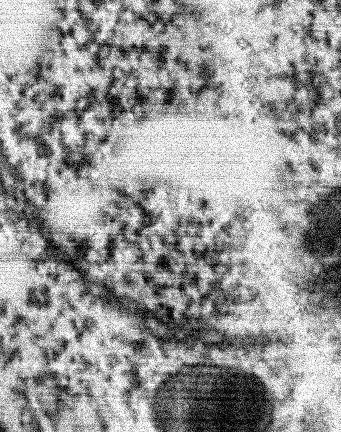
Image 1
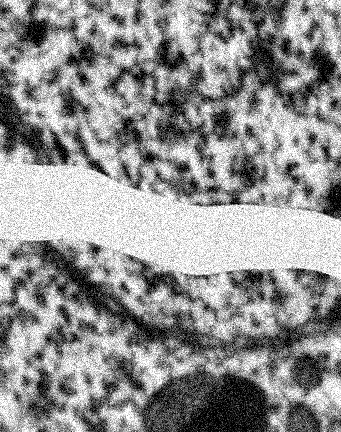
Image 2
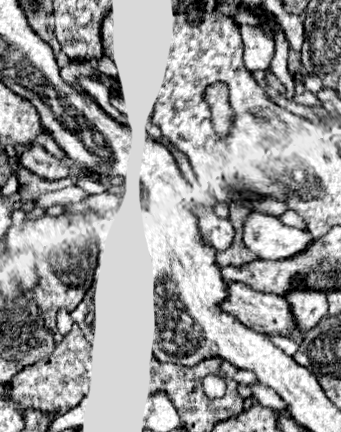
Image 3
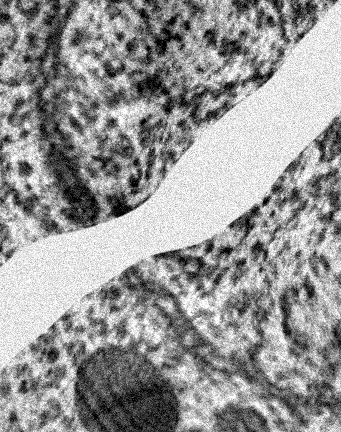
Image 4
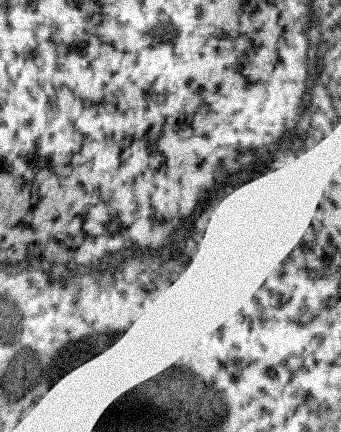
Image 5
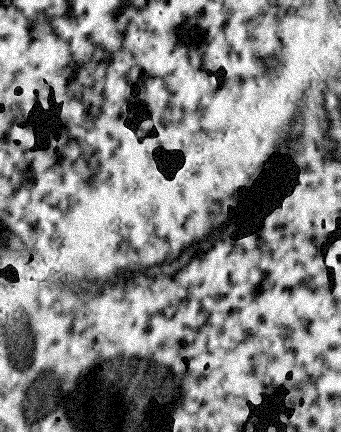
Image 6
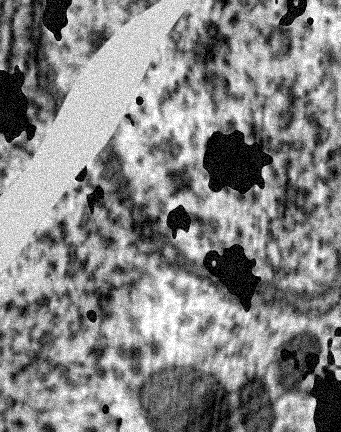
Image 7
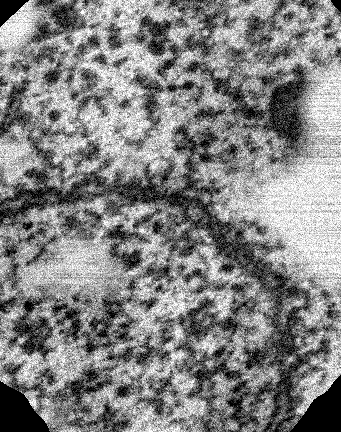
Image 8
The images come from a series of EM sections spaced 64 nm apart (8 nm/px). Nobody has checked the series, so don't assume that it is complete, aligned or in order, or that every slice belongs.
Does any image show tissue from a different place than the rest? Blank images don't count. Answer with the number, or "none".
3

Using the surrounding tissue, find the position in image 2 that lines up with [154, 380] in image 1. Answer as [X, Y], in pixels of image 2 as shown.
[148, 397]

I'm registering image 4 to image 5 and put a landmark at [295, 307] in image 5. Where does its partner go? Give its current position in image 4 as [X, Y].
[31, 189]

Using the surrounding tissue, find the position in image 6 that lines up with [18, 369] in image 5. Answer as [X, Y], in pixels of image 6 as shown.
[33, 400]

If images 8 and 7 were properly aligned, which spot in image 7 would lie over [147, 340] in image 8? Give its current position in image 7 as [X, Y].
[279, 143]

